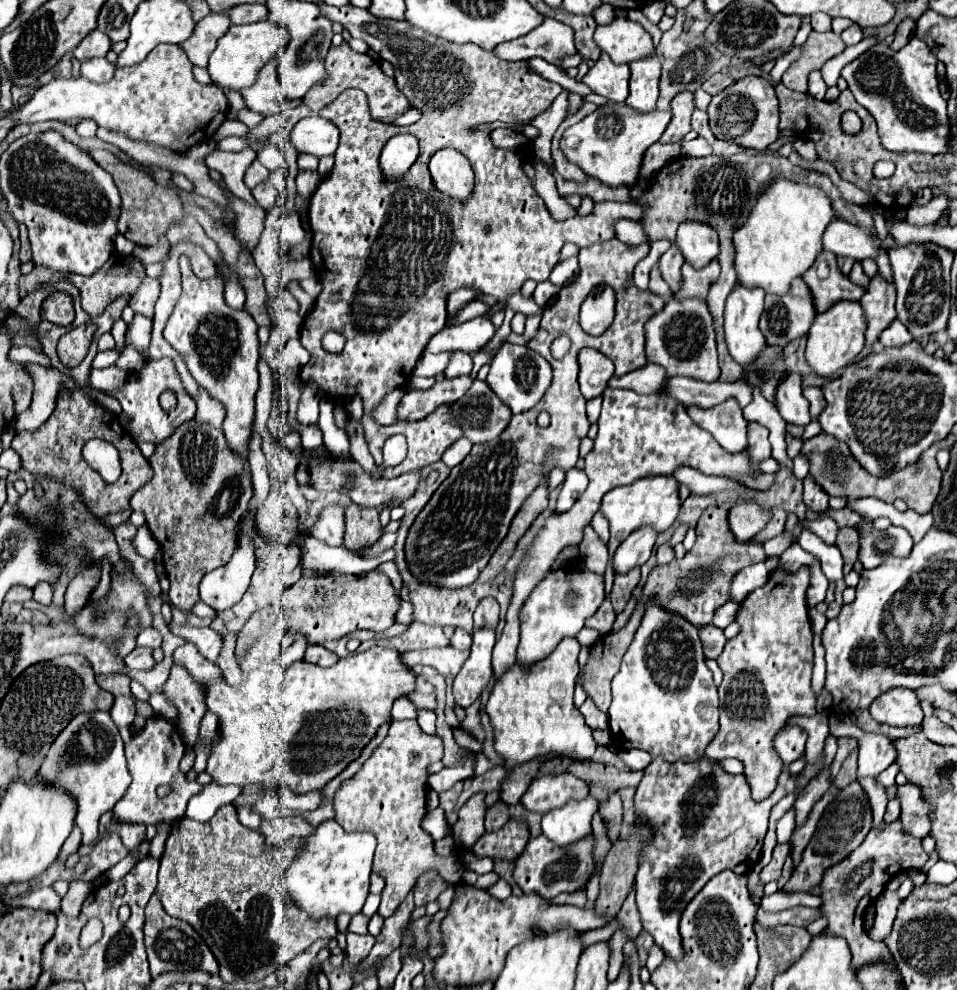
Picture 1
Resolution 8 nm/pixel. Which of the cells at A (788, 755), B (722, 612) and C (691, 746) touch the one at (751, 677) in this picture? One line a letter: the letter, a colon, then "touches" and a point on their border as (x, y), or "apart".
A: touches (775, 749)
B: touches (736, 611)
C: touches (718, 719)

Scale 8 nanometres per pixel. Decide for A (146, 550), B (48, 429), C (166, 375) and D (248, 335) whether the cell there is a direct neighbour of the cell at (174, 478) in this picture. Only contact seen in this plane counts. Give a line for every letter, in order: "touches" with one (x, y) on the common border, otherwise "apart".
A: touches (153, 535)
B: touches (144, 484)
C: touches (174, 430)
D: touches (233, 450)

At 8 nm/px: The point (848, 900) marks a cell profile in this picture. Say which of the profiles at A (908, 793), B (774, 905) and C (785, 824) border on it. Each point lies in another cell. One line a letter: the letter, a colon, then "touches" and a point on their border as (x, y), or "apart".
A: touches (906, 832)
B: touches (821, 900)
C: apart

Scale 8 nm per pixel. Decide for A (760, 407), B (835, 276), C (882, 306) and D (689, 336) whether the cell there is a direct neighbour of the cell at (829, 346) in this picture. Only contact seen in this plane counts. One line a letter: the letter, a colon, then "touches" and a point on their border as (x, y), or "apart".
A: apart
B: touches (836, 302)
C: touches (865, 320)
D: apart

